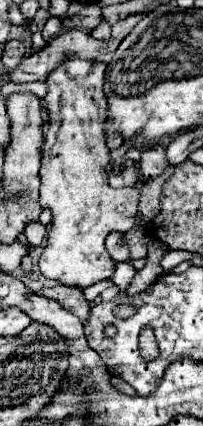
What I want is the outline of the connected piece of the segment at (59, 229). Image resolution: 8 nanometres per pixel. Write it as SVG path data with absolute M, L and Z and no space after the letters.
M65 57L49 73L49 91L43 99L49 121L41 145L41 207L49 209L53 219L39 271L49 279L83 289L113 275L115 263L105 249L105 237L113 229L131 229L139 203L137 187L111 189L107 183L103 77L105 63Z

